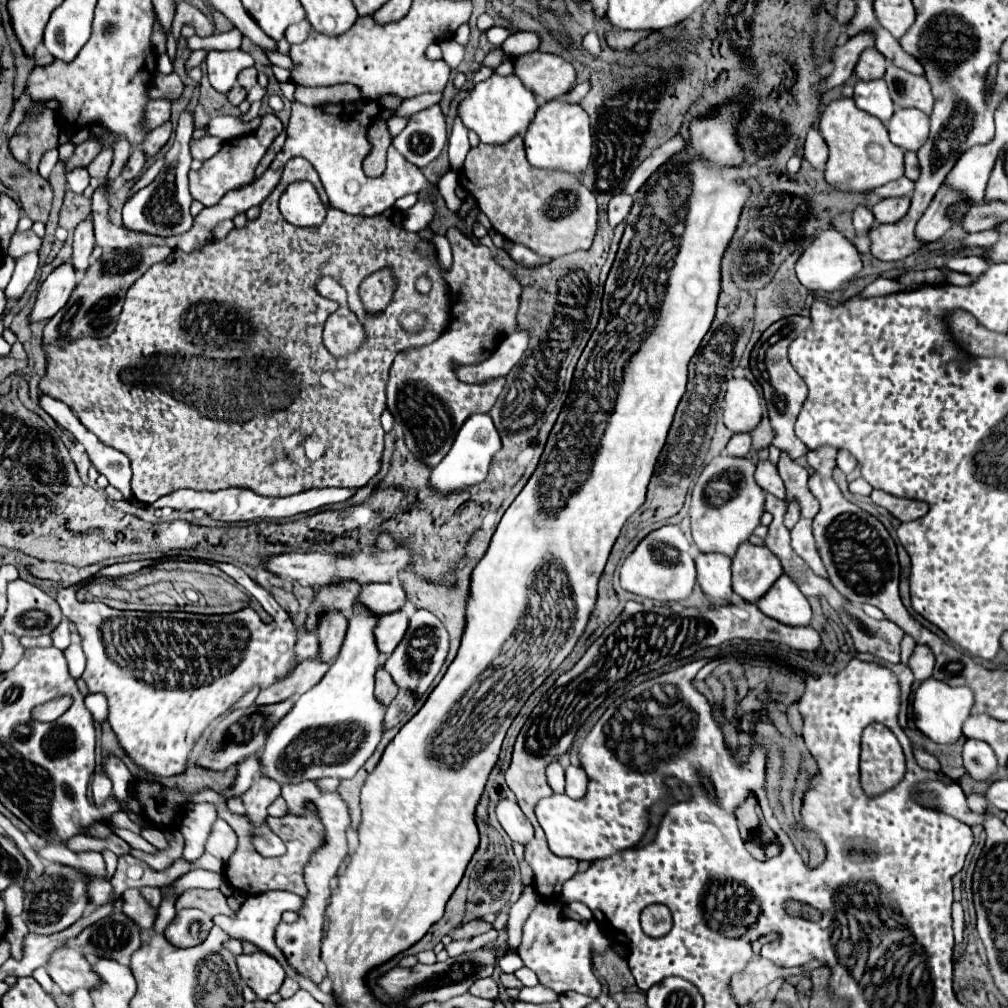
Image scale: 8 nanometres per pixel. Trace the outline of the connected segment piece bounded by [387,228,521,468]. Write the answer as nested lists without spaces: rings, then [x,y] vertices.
[[[449,228],[447,238],[453,250],[453,264],[449,270],[441,266],[435,246],[429,240],[419,240],[415,250],[425,258],[435,258],[437,268],[449,286],[451,300],[461,300],[461,308],[455,308],[449,328],[435,342],[397,352],[387,382],[387,408],[405,426],[403,434],[409,452],[429,468],[435,468],[443,460],[445,452],[449,452],[449,444],[453,444],[457,428],[461,428],[473,412],[489,412],[497,402],[505,386],[505,376],[467,384],[457,380],[455,364],[481,364],[495,352],[501,336],[513,332],[517,326],[521,296],[517,276],[497,264],[487,246],[473,244],[459,228]]]

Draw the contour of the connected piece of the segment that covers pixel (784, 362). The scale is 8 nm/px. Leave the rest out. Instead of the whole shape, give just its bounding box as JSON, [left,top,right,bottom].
[751,316,811,460]

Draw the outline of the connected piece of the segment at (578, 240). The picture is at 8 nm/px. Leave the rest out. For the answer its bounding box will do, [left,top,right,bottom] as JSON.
[459,136,597,258]

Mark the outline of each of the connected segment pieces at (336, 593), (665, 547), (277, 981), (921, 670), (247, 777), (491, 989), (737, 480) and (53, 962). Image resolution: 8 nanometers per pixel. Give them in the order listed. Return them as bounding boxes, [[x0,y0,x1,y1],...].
[[307,580,361,630],[621,524,695,600],[237,952,285,998],[909,644,935,682],[225,754,259,798],[469,978,499,1000],[691,456,765,558],[47,948,103,994]]

